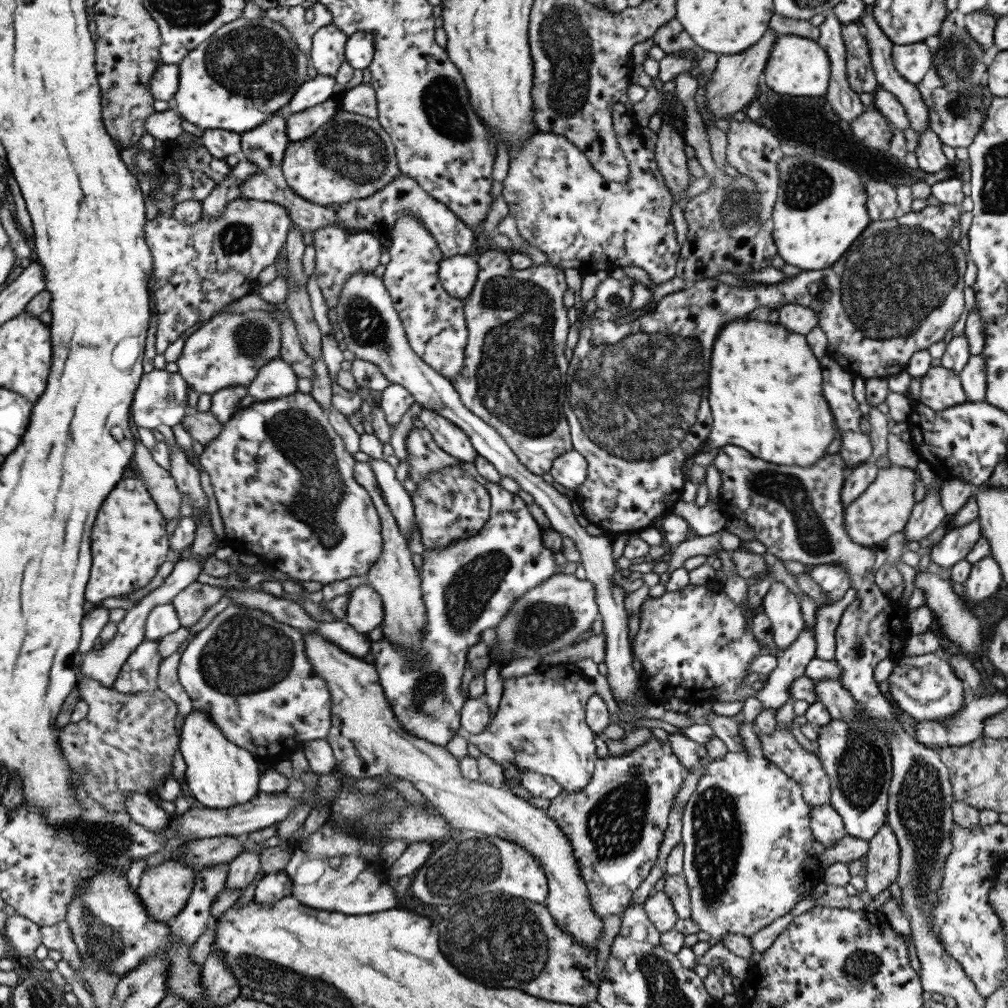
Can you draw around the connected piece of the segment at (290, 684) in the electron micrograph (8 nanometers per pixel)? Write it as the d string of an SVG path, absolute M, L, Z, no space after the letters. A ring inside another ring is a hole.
M231 603L222 612L219 612L217 616L212 618L205 628L196 632L180 654L177 678L179 684L185 689L187 696L190 698L192 709L207 713L210 716L210 720L214 722L214 725L217 725L217 728L221 730L223 736L229 740L229 742L232 742L242 750L247 750L259 764L274 764L278 760L287 758L292 752L301 749L305 741L324 739L331 724L329 720L330 694L328 686L326 686L324 679L321 678L319 674L316 674L316 670L313 670L309 664L308 658L305 656L303 650L300 630L291 628L286 624L275 622L269 615L265 614L265 612L257 609Z

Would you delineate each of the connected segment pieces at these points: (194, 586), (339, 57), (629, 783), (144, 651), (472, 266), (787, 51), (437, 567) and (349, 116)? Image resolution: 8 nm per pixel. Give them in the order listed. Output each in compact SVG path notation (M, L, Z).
M192 582L171 600L174 612L181 627L190 627L198 622L205 611L215 604L224 594L220 587Z
M330 23L313 34L308 56L317 74L335 78L339 66L345 61L344 45L347 38L347 35Z
M651 735L650 741L622 755L597 759L590 779L580 791L561 792L549 799L545 814L568 838L579 874L587 889L591 910L597 916L621 915L628 906L632 892L655 864L669 811L682 783L683 770L685 767L672 754L670 744Z
M144 640L121 665L112 689L125 694L153 692L157 688L158 666L161 661L157 642Z
M453 255L440 260L437 277L449 296L462 301L470 293L479 270L476 261L477 256L473 255Z
M791 34L777 35L770 48L769 58L763 70L763 78L769 90L777 94L802 97L825 96L830 78L830 63L826 52L815 41L797 38Z
M413 427L404 439L407 452L407 475L415 485L421 483L421 479L427 473L435 473L446 466L458 465L461 470L469 474L477 483L487 490L490 499L489 520L473 534L473 538L459 542L458 545L445 546L445 550L427 550L421 555L420 589L423 609L425 609L424 640L420 642L424 650L424 663L422 667L414 667L408 659L408 654L393 641L385 637L377 641L370 641L369 654L373 655L374 669L377 673L378 682L385 695L388 707L392 710L396 721L415 734L417 738L424 738L437 746L445 746L453 735L457 733L460 725L460 710L466 699L461 694L461 674L465 672L465 654L467 650L480 640L479 634L483 630L494 630L509 611L512 602L523 596L527 590L539 586L546 578L556 573L553 553L543 547L541 534L543 529L535 523L529 514L527 505L515 493L509 493L499 484L491 483L483 479L472 462L458 462L454 456L443 452L432 439L430 432L424 428Z
M330 97L321 104L287 116L285 135L289 144L285 147L279 166L284 181L293 194L319 206L342 205L355 199L366 199L401 173L393 144L378 120L341 110L339 97Z

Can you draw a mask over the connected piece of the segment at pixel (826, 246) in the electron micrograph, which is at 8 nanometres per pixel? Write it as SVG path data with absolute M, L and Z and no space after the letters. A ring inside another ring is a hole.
M784 156L778 164L779 182L772 206L770 235L776 253L785 264L797 266L801 271L821 270L830 267L871 222L865 206L864 185L859 175L838 161L821 156Z

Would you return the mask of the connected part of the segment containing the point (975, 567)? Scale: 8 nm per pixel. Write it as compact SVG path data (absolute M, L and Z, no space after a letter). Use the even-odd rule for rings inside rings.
M988 555L970 566L968 577L962 582L962 598L967 605L975 605L991 597L1002 584L1000 568Z

